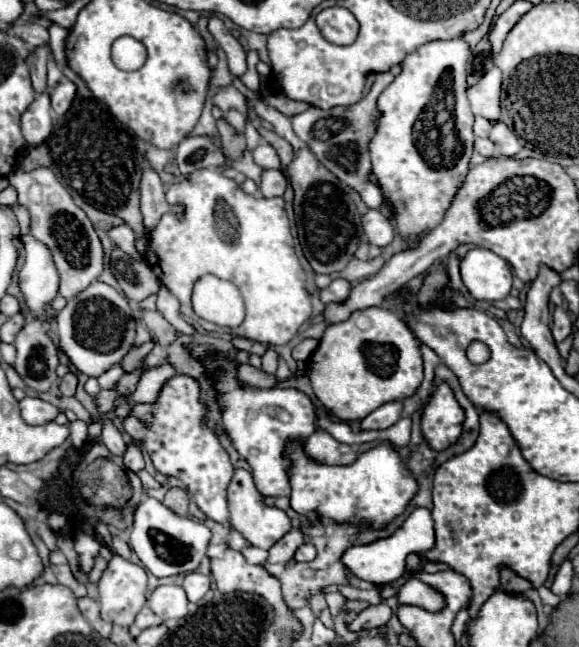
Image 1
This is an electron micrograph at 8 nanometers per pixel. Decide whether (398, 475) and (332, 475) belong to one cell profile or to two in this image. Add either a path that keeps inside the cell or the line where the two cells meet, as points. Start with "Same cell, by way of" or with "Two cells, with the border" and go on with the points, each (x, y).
Same cell, by way of (370, 469)

